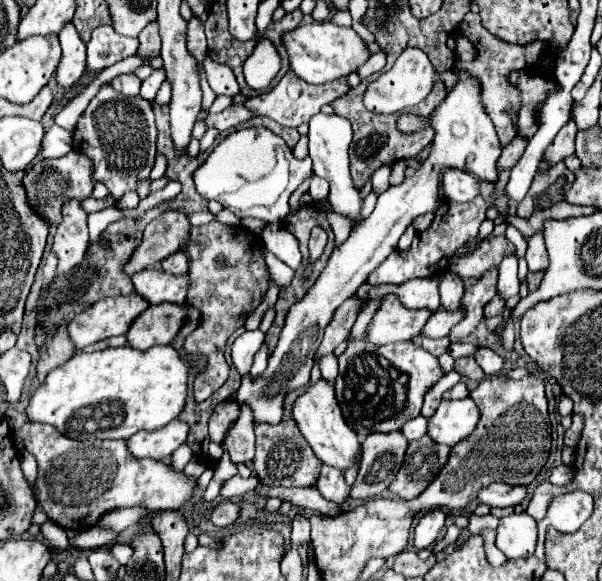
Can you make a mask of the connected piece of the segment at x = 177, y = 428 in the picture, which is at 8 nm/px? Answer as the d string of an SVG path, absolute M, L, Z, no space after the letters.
M175 419L155 433L135 433L127 441L127 451L137 459L163 461L187 439L187 423Z

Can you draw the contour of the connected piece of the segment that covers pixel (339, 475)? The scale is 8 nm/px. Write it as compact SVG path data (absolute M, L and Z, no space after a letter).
M323 465L317 489L329 501L345 501L347 493L349 493L349 485L345 483L343 471L341 469L331 469L329 465Z

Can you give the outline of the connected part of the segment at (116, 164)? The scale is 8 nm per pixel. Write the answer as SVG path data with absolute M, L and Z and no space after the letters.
M105 85L97 97L91 99L77 123L77 129L73 131L73 149L91 157L95 165L93 179L107 185L115 199L127 191L137 191L137 185L149 179L157 155L155 141L157 129L151 103L141 97L127 99L123 93L109 89L109 85Z

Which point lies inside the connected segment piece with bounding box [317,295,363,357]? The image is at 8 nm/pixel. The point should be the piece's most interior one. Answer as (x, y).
(338, 331)

